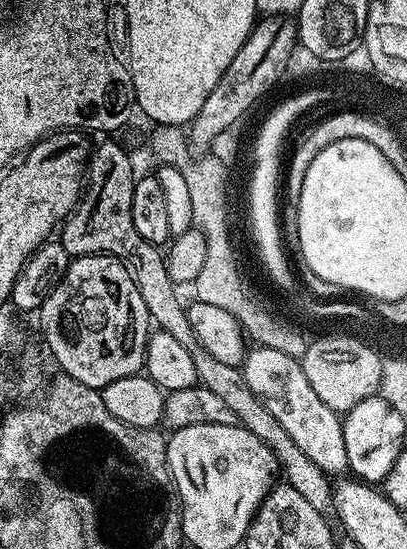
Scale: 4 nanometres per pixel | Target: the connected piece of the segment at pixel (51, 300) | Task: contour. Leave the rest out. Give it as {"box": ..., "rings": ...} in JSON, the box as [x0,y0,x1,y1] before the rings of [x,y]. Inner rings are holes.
{"box":[40,255,152,388],"rings":[[[80,255],[71,262],[66,270],[66,278],[59,281],[52,289],[52,293],[43,301],[40,308],[40,332],[49,348],[49,354],[53,362],[58,362],[63,372],[71,375],[76,381],[80,381],[89,387],[104,388],[112,381],[120,381],[120,377],[132,377],[139,374],[146,365],[146,346],[152,334],[152,320],[148,309],[144,305],[144,297],[140,297],[140,289],[134,284],[134,276],[129,267],[121,259],[115,259],[112,255]]]}

